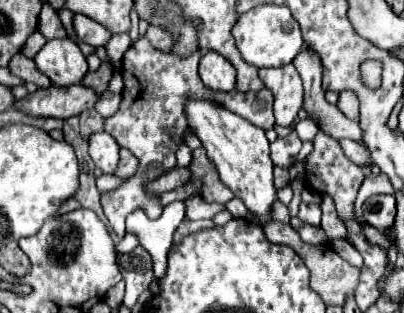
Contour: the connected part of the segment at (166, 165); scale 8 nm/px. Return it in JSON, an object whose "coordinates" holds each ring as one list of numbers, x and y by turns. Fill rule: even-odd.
{"coordinates":[[143,38,131,44,131,48,123,56,123,66,121,66,123,80,125,80,123,102,113,116,105,118,105,132,113,134,119,146,127,148,139,160,139,166,137,172,131,178,127,178,119,188,101,194,101,206,117,236,123,236,125,216,137,208,141,208,149,218,161,216,163,206,159,202,159,194,145,192,145,186,177,168,175,152,185,142,183,140,185,132,193,132,185,114,187,100,211,100,217,106,229,108,237,116,249,120,251,124,263,130,269,130,275,124,273,92,269,88,263,88,259,92,247,92,247,94,239,90,231,90,231,92,209,90,203,86,197,74,199,58,201,58,199,52,193,52,187,58,179,58,175,54,163,56,163,52,155,52,155,48,151,48,151,44,147,44,147,40]]}

